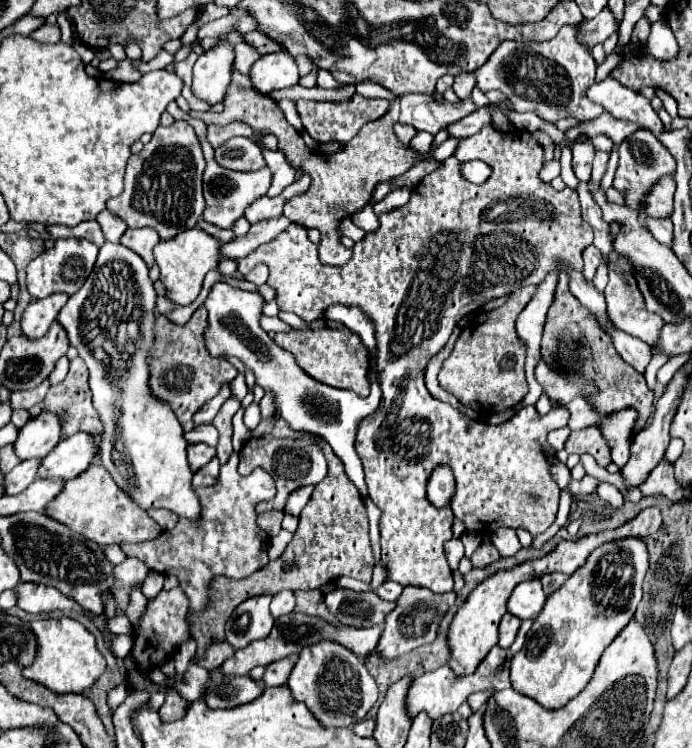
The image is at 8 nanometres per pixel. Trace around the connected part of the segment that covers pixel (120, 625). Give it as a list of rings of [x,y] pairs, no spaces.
[[[103,614],[103,616],[105,617],[111,632],[116,634],[132,633],[132,627],[126,615],[114,616],[113,618],[108,618],[105,614]]]

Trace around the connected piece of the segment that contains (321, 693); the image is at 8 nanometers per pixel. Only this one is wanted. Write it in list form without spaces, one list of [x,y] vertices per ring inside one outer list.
[[[320,640],[302,648],[300,658],[288,678],[288,686],[294,698],[306,702],[310,712],[314,712],[314,716],[330,728],[360,722],[378,698],[378,686],[366,664],[352,650],[332,640]]]

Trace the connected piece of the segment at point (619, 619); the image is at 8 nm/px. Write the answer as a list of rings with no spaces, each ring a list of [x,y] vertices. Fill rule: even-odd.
[[[638,536],[622,538],[618,542],[604,542],[602,546],[598,546],[590,554],[586,564],[580,566],[556,592],[552,592],[546,598],[544,610],[538,614],[538,618],[526,634],[522,652],[514,656],[514,662],[510,662],[512,688],[538,700],[542,706],[548,708],[562,708],[570,698],[574,698],[590,682],[604,648],[634,616],[636,606],[642,600],[642,584],[648,574],[648,568],[648,546]]]

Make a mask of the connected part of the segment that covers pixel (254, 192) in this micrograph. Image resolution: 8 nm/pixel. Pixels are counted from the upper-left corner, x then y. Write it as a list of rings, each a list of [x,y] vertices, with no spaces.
[[[204,150],[206,158],[206,172],[204,172],[204,198],[206,198],[206,210],[204,210],[204,220],[218,226],[218,228],[232,228],[238,218],[244,216],[246,208],[262,198],[266,190],[270,188],[272,174],[268,168],[256,170],[256,172],[234,172],[228,168],[222,168],[216,160],[214,154],[208,154]]]

